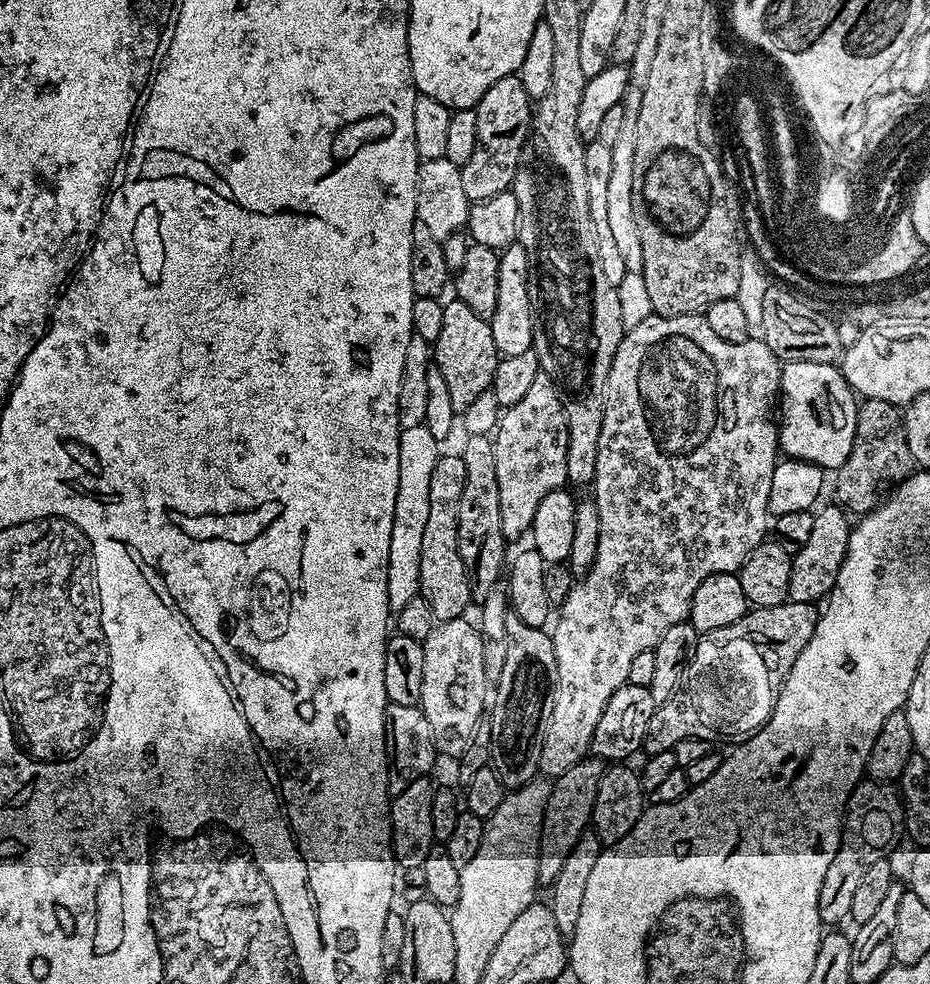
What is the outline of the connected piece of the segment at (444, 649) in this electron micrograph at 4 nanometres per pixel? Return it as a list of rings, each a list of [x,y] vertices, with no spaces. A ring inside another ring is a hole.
[[[468,618],[437,623],[422,641],[422,694],[419,708],[430,722],[437,753],[460,757],[473,740],[476,726],[486,712],[484,691],[490,683],[483,673],[480,629]]]

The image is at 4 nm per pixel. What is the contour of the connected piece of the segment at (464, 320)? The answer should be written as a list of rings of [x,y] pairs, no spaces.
[[[455,298],[449,300],[442,310],[442,334],[438,334],[434,345],[434,367],[446,382],[450,406],[454,406],[456,413],[463,414],[478,394],[491,389],[494,370],[502,357],[494,346],[491,323],[474,314],[466,302]]]

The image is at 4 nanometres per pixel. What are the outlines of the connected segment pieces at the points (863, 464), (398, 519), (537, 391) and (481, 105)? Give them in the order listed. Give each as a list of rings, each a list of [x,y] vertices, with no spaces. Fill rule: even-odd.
[[[861,399],[856,409],[856,429],[852,449],[844,465],[835,469],[834,472],[835,503],[852,514],[870,512],[881,503],[882,497],[889,489],[907,476],[911,476],[913,471],[914,465],[910,446],[906,446],[904,417],[901,409],[890,402]]]
[[[426,425],[410,426],[400,434],[398,446],[398,498],[394,502],[394,530],[390,530],[390,558],[388,559],[388,606],[393,613],[402,610],[410,598],[420,595],[420,559],[422,533],[430,515],[430,474],[434,462],[442,455],[441,445]]]
[[[538,375],[519,402],[503,409],[494,439],[494,466],[498,466],[498,494],[502,497],[502,534],[512,542],[527,533],[542,498],[568,484],[566,450],[568,427],[560,389],[546,375]]]
[[[519,75],[498,78],[475,106],[478,118],[478,146],[470,154],[470,162],[460,165],[462,190],[470,202],[494,198],[494,194],[509,191],[512,179],[526,151],[532,131],[534,101],[526,94]]]

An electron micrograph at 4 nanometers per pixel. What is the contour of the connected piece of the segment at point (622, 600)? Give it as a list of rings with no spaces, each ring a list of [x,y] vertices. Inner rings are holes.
[[[655,314],[646,318],[646,322],[638,322],[638,326],[627,329],[625,331],[622,342],[618,346],[618,354],[614,354],[614,362],[612,369],[608,375],[608,385],[604,391],[604,413],[602,414],[602,434],[598,434],[598,458],[596,459],[596,479],[594,481],[594,499],[598,506],[598,518],[602,522],[602,534],[598,534],[598,550],[594,562],[590,566],[590,570],[584,573],[573,583],[570,594],[561,604],[558,605],[557,614],[554,616],[554,623],[550,628],[552,637],[552,645],[554,646],[554,662],[556,663],[556,687],[552,693],[554,698],[554,706],[550,710],[547,720],[544,722],[544,741],[542,742],[542,754],[540,755],[540,772],[545,777],[555,778],[566,774],[566,770],[570,770],[570,766],[574,766],[579,760],[585,759],[589,755],[592,747],[592,739],[594,738],[594,726],[598,726],[598,718],[602,718],[602,710],[606,710],[606,702],[610,702],[610,698],[614,694],[614,690],[621,688],[623,684],[628,683],[628,675],[630,674],[630,666],[634,663],[634,657],[643,652],[653,651],[656,643],[662,638],[662,634],[666,634],[666,630],[670,630],[670,626],[682,624],[688,620],[688,611],[692,605],[694,598],[694,590],[698,590],[698,586],[702,586],[702,582],[706,578],[710,578],[719,572],[735,572],[739,573],[740,567],[746,562],[748,555],[762,543],[765,543],[767,534],[770,532],[770,513],[768,503],[770,502],[770,488],[774,479],[775,468],[778,463],[778,428],[774,423],[774,409],[778,404],[780,395],[780,370],[782,362],[770,350],[770,346],[766,346],[763,340],[747,340],[746,342],[726,342],[723,338],[718,338],[718,334],[714,334],[714,330],[710,330],[707,319],[703,315],[693,314],[690,316],[657,316]]]

